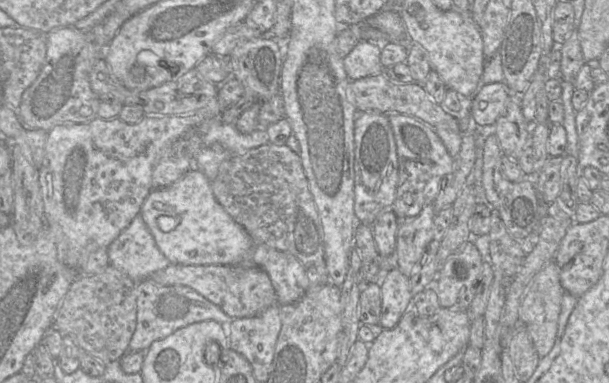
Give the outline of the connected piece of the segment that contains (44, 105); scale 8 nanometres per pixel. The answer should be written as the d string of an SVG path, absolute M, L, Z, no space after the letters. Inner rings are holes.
M62 27L47 34L45 63L37 79L22 94L17 114L23 126L29 130L42 129L49 132L56 125L88 123L98 117L100 98L92 91L89 75L98 58L103 58L94 43L88 40L88 32L73 27Z

